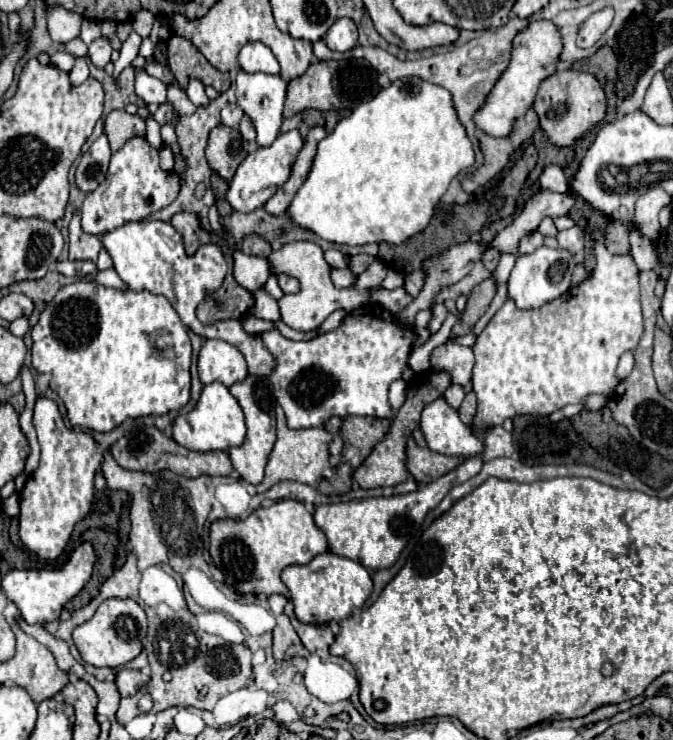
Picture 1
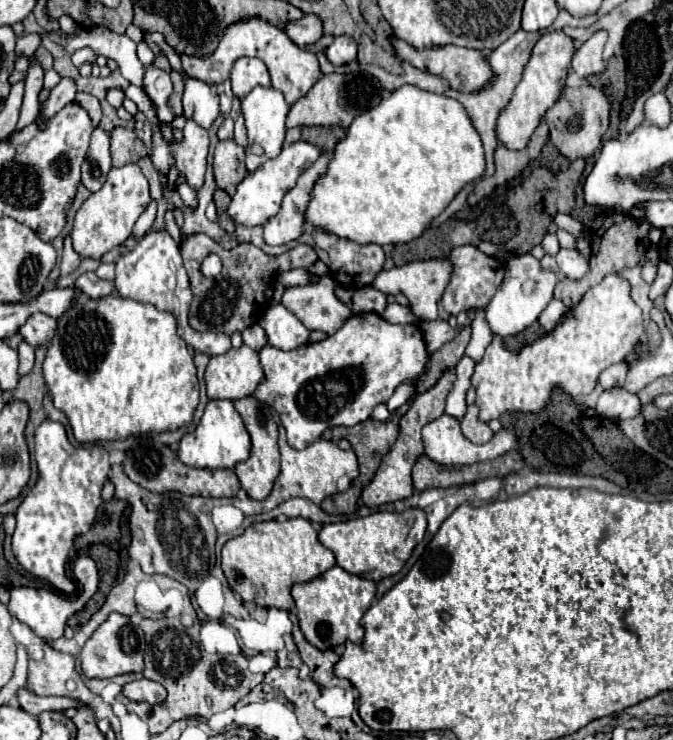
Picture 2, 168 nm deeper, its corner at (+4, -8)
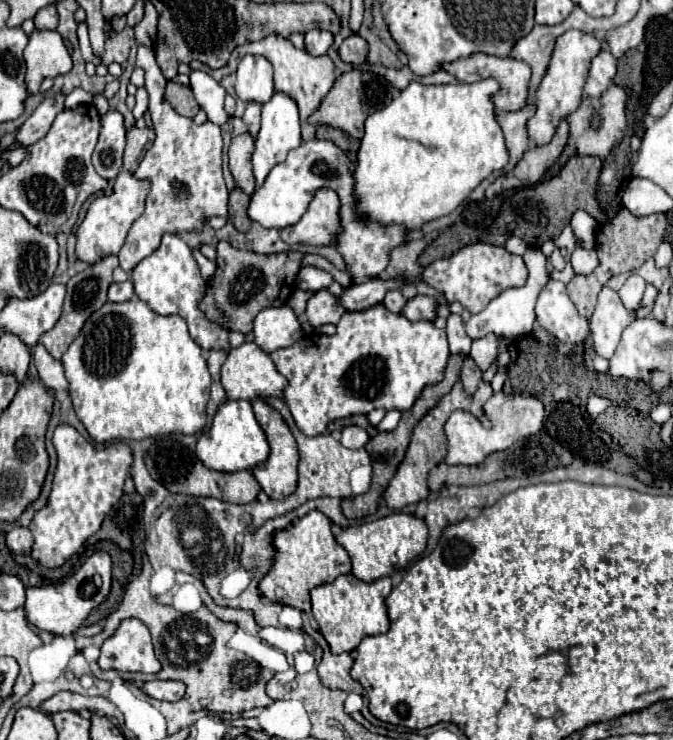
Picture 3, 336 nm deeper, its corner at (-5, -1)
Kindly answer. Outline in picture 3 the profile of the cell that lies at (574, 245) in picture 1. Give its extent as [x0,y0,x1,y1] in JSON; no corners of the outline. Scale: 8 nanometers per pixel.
[571,247,597,275]

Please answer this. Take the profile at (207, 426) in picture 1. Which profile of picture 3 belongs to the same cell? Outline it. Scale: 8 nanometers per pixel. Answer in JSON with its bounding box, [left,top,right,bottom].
[195,401,269,471]

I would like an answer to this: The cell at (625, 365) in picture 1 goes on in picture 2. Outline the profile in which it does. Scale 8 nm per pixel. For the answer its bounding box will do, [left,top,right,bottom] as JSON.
[598,362,628,390]

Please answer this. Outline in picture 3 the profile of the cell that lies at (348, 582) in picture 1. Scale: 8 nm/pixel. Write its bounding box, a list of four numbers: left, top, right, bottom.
[311,575,391,653]

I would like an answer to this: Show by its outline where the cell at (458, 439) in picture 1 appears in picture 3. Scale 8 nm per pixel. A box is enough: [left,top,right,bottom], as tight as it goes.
[443,395,545,465]

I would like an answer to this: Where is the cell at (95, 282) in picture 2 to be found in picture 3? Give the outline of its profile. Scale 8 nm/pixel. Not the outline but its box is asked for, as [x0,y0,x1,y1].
[109,281,133,301]

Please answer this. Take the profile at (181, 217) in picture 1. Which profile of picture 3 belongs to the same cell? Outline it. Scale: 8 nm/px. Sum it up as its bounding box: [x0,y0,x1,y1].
[199,241,303,333]

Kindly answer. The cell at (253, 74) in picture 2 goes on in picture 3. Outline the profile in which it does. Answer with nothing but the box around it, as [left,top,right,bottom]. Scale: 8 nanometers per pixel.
[235,55,275,101]

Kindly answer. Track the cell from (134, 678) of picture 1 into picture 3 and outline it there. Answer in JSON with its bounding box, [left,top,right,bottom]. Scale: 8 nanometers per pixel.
[141,681,185,701]

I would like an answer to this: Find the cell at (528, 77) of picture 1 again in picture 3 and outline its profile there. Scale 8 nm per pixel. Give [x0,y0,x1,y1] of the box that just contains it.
[527,29,601,145]

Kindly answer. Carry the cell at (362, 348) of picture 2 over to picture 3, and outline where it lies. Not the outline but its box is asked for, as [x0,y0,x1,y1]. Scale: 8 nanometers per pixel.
[271,305,449,437]

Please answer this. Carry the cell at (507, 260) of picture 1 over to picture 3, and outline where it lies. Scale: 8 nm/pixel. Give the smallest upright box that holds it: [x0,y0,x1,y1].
[471,335,501,371]

